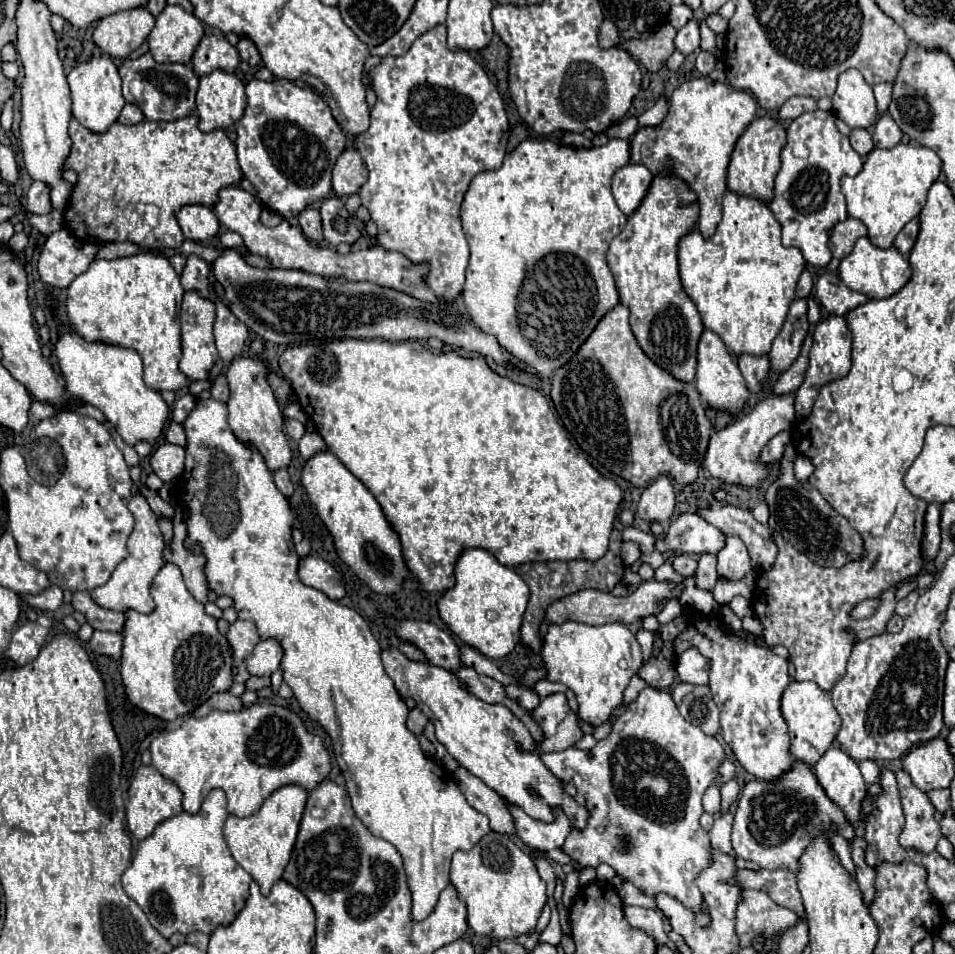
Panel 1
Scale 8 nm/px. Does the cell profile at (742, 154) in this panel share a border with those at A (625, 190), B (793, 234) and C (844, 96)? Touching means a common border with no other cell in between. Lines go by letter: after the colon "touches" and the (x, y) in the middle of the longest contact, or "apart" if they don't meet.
A: apart
B: touches (779, 163)
C: apart

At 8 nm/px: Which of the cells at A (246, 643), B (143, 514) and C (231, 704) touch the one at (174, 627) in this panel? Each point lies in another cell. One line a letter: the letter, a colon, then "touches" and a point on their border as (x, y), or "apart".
A: touches (231, 649)
B: touches (150, 595)
C: touches (207, 699)

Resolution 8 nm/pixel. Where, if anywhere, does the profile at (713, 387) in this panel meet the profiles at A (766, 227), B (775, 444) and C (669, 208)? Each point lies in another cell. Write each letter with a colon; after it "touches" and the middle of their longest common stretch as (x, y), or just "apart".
A: touches (721, 340)
B: apart
C: touches (696, 354)

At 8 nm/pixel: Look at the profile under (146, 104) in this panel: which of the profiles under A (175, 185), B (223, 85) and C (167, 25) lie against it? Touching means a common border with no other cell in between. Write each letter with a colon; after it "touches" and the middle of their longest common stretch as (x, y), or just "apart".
A: touches (170, 121)
B: touches (196, 94)
C: touches (166, 62)

